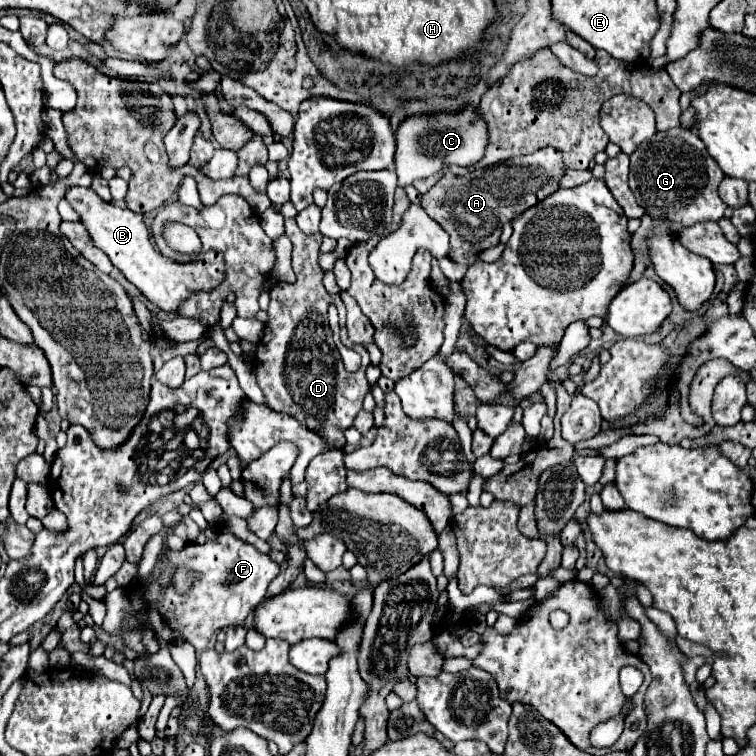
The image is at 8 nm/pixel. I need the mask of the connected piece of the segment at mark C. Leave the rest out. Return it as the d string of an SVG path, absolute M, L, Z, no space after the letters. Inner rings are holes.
M464 109L460 113L440 113L434 117L410 117L400 123L396 131L396 175L398 185L406 187L412 185L414 179L426 179L434 173L442 173L448 165L460 165L468 167L482 159L486 143L488 143L488 131L486 123L478 119L476 109Z

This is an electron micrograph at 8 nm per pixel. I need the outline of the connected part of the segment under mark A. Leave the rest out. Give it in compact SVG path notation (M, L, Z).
M542 149L532 155L512 157L498 165L472 171L464 177L450 173L450 179L442 177L428 193L420 197L420 205L450 235L448 257L456 263L472 265L478 261L478 251L498 245L504 223L552 195L560 187L560 179L564 175L566 165L562 161L562 153L558 149Z

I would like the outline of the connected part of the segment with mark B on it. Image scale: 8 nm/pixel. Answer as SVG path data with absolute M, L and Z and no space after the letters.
M72 187L66 193L66 199L70 205L80 213L84 227L90 231L90 237L98 249L102 249L112 265L120 269L120 273L138 287L138 291L154 303L160 311L178 313L180 305L194 293L210 293L214 291L224 279L224 255L220 251L208 251L198 253L194 261L190 263L178 263L168 257L164 257L150 239L150 233L142 221L142 215L132 213L130 209L116 207L112 203L102 201L92 189L86 187Z

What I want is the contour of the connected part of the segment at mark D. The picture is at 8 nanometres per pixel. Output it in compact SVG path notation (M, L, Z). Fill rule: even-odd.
M286 219L286 235L294 245L292 269L296 273L296 283L280 283L270 291L268 323L256 345L254 359L258 385L264 391L270 409L292 415L296 421L306 423L308 429L322 435L328 445L342 449L346 445L344 431L352 425L362 409L364 395L370 391L366 381L368 365L362 365L356 373L348 373L332 341L332 331L328 327L328 305L332 303L332 297L322 285L322 269L318 267L322 235L302 233L294 219ZM290 347L298 347L298 359L304 363L310 361L310 365L296 367L290 361Z

